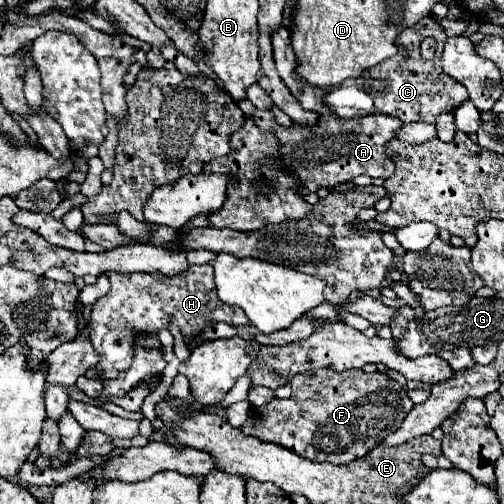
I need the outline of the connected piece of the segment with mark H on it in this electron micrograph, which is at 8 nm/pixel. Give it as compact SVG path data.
M210 264L190 266L186 274L178 274L174 278L164 274L146 274L146 272L132 272L132 274L118 274L110 272L110 292L100 298L92 306L92 314L88 320L90 342L100 354L98 364L86 372L86 378L102 372L104 380L118 376L118 372L126 370L134 356L134 334L142 330L142 334L158 334L160 328L166 328L168 322L174 322L184 340L194 340L210 322L226 322L230 326L246 326L250 324L246 314L236 306L226 306L214 286L214 270Z

